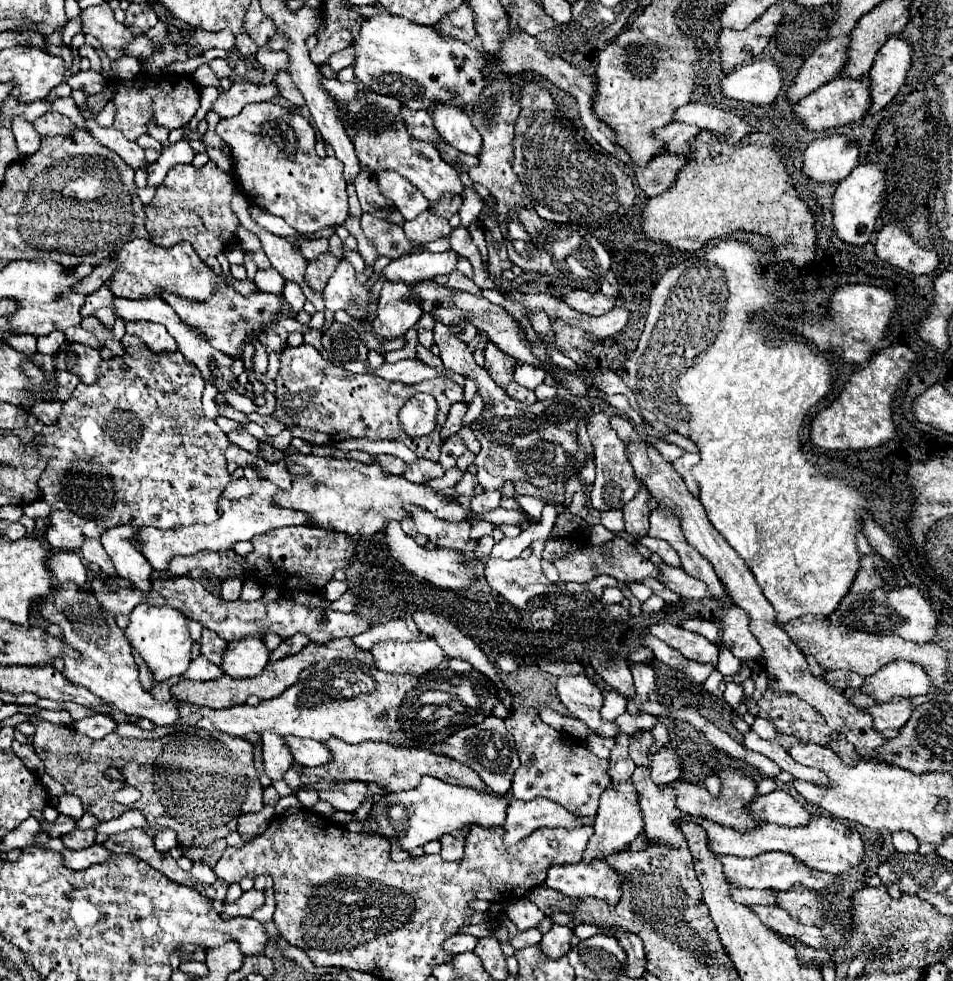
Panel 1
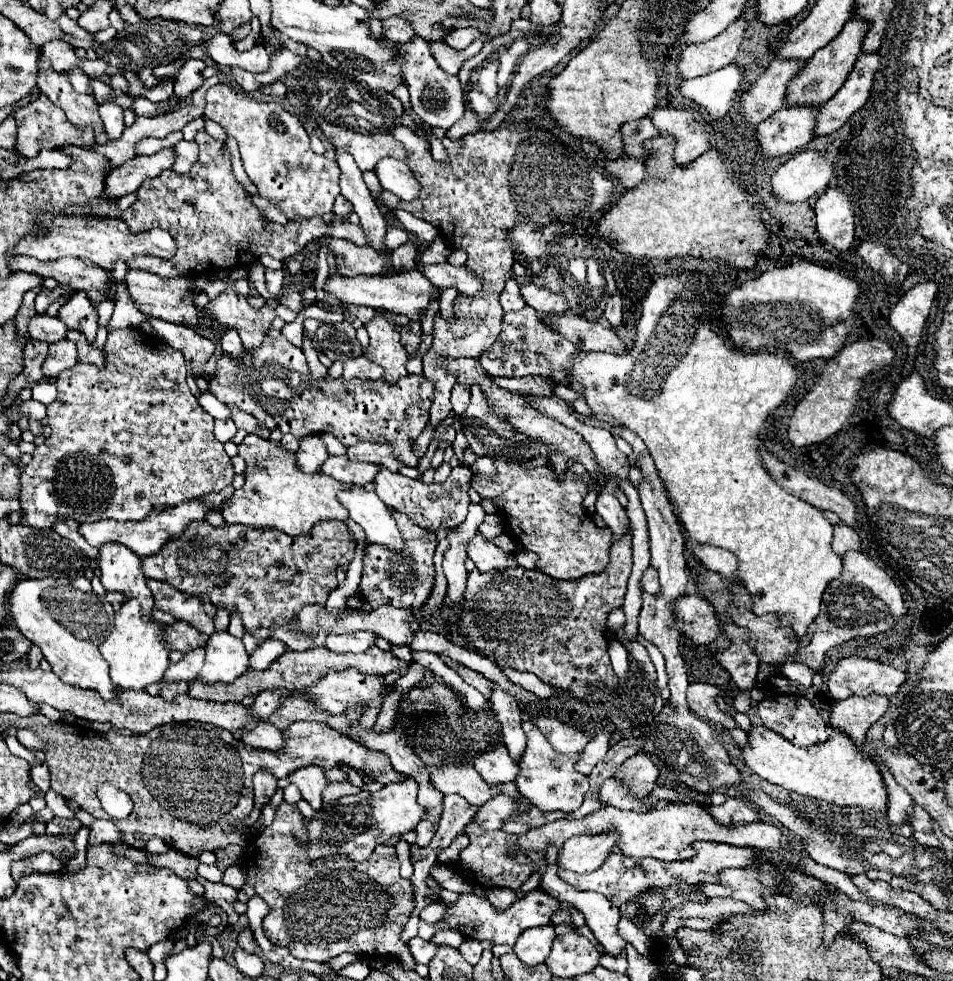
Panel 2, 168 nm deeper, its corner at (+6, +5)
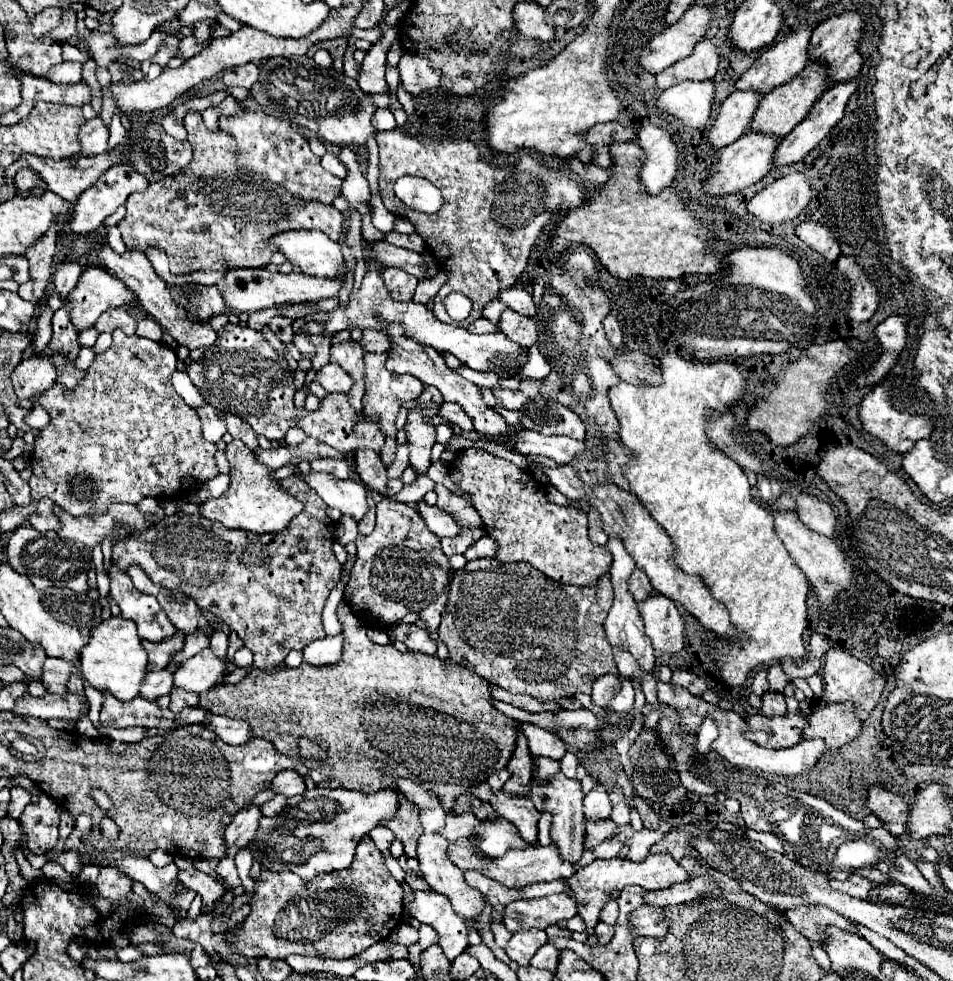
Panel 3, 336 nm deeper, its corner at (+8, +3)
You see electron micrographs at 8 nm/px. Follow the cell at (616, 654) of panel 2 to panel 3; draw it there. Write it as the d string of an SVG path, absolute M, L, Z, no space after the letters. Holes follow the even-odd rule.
M627 682L627 684L623 684L623 688L615 694L615 698L609 702L607 710L609 710L609 712L615 712L615 714L627 714L627 712L631 712L631 708L633 708L633 698L635 698L635 690L633 690L633 686Z

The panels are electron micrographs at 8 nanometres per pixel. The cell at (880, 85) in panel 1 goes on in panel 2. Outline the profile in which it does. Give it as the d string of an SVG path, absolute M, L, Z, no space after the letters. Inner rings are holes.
M877 52L861 54L857 58L855 68L849 74L847 82L841 86L841 90L827 104L821 106L815 136L825 136L839 130L855 112L865 106L871 96L873 80L879 72L879 66L881 56Z

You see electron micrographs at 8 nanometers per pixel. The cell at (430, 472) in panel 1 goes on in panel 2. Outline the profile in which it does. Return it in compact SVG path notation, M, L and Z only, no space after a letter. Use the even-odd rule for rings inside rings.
M369 440L359 442L347 448L347 456L351 456L351 460L367 460L377 466L385 466L387 470L393 470L393 472L399 472L399 468L403 466L403 462L395 456L393 446L387 442L383 444L369 442Z

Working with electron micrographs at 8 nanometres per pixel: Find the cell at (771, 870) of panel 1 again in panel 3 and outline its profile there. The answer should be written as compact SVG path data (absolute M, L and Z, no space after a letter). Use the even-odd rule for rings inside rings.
M657 854L657 856L647 856L647 860L643 864L635 864L631 860L621 860L621 858L609 858L609 860L593 860L591 864L577 868L575 876L567 878L569 886L575 892L575 900L577 900L577 914L581 916L581 920L585 922L585 926L589 930L595 928L595 924L599 922L599 912L601 908L611 900L609 894L613 888L623 890L629 884L637 884L643 886L647 890L659 890L659 888L669 888L671 884L683 882L687 880L687 872L679 866L679 862L669 856L669 854Z

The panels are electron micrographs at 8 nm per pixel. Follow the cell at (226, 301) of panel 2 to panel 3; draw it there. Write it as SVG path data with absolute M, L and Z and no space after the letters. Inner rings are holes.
M183 284L171 286L171 296L179 300L179 306L187 310L187 314L195 314L199 320L209 320L215 314L225 312L225 300L217 286L203 284Z

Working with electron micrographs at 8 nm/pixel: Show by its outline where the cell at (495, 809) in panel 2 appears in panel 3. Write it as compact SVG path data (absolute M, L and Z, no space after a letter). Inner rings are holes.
M449 810L447 826L443 828L443 836L447 836L449 842L455 842L457 838L463 838L463 836L469 838L477 826L479 826L479 818L473 812L467 810L463 814L457 814L455 810Z

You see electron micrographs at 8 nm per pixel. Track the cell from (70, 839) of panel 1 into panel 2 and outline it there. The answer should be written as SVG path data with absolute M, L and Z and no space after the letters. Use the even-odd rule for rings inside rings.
M53 818L47 822L47 834L75 834L81 828L79 820L63 820L63 818Z

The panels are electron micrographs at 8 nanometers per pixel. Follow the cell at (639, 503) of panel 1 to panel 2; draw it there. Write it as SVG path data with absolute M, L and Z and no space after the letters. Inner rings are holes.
M631 530L623 534L611 546L611 562L601 574L577 578L577 580L555 580L539 570L527 568L509 568L483 574L479 570L469 572L467 590L465 590L465 614L461 618L461 634L467 642L477 648L477 652L489 656L497 664L511 666L521 672L533 672L545 684L571 690L575 696L587 696L595 688L617 688L619 678L615 676L605 638L607 614L613 608L619 608L625 598L627 580L631 574Z

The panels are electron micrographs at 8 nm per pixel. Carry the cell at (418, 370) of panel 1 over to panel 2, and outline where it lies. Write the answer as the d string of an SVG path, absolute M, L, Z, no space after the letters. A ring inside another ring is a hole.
M349 358L343 364L343 378L367 378L367 380L379 380L383 378L383 370L379 364L369 362L369 358Z

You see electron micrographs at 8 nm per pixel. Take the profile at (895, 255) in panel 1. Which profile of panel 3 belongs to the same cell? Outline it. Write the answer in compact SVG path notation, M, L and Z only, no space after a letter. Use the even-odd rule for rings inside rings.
M839 256L837 270L851 282L851 294L849 294L849 308L847 316L855 322L867 322L879 304L877 288L871 284L863 268L849 256Z

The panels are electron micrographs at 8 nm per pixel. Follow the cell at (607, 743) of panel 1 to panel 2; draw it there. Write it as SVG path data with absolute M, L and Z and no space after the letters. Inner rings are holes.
M535 718L537 728L545 734L545 738L553 744L553 748L557 752L563 754L571 754L571 752L581 752L591 736L583 730L579 730L577 726L571 724L563 724L559 720L551 720L551 718Z

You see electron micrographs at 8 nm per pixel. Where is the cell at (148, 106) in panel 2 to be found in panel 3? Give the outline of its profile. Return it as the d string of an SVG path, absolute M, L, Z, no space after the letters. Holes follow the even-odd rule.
M241 112L235 116L221 116L219 128L237 140L237 166L243 172L265 174L271 182L283 184L293 196L311 202L331 204L341 196L341 180L321 168L319 156L309 148L309 142L287 122L263 112Z

